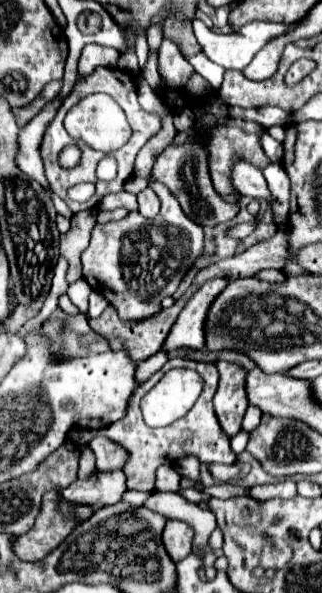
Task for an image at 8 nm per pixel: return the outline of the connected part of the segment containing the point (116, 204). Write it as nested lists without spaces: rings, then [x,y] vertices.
[[[125,191],[108,194],[103,198],[99,209],[111,211],[118,208],[125,208],[128,211],[137,211],[137,195]]]

